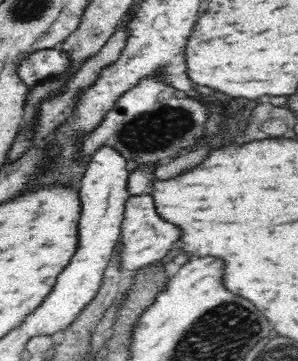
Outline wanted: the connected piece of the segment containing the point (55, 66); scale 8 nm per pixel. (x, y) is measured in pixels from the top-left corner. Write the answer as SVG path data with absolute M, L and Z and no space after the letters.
M44 48L28 54L22 63L18 64L16 75L28 87L38 85L42 80L53 78L54 76L64 75L70 71L70 58L65 51L52 48Z

